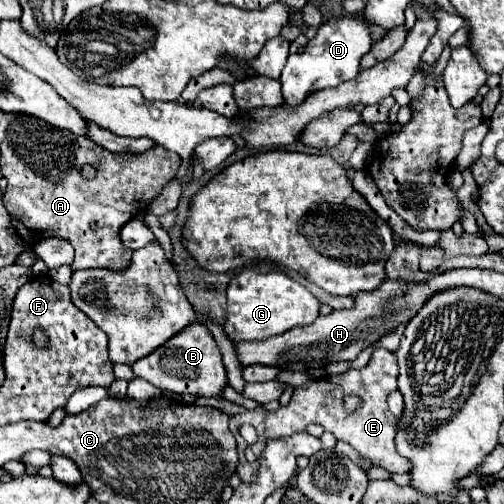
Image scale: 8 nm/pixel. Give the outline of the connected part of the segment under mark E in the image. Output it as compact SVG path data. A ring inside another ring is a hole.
M377 347L369 359L369 363L361 369L349 369L341 375L323 377L309 387L299 387L293 391L289 405L279 407L277 411L267 415L267 437L287 437L299 431L305 431L309 423L321 425L325 431L331 431L337 439L349 443L363 457L371 459L373 465L387 469L389 473L407 473L409 461L395 451L395 423L397 417L387 409L387 395L397 389L397 359L395 353ZM357 395L361 399L361 407L349 413L345 409L345 397Z

